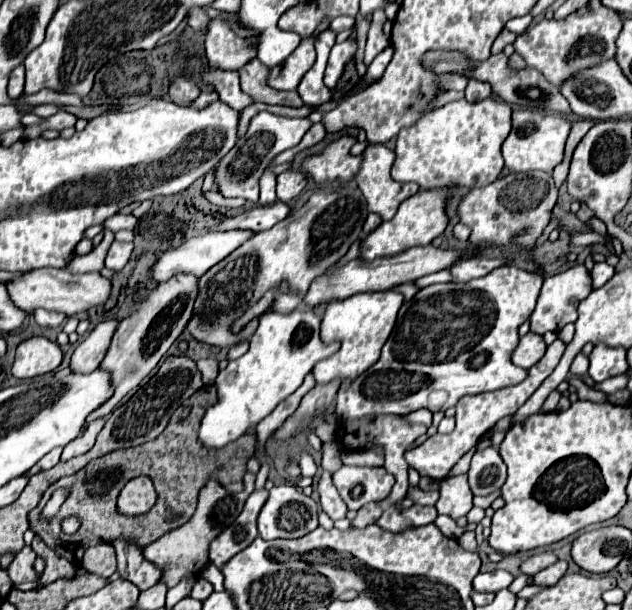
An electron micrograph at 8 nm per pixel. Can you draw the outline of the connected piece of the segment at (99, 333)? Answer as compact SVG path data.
M102 321L94 327L94 331L72 353L72 359L70 359L72 373L92 373L94 369L98 369L116 327L118 327L118 321Z

